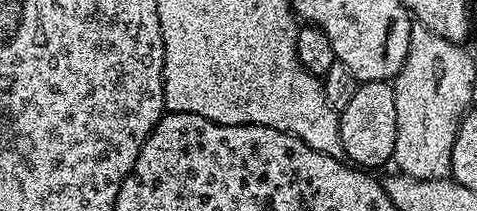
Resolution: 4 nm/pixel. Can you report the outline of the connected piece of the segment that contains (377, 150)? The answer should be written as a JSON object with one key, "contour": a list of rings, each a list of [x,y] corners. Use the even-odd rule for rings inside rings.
{"contour":[[[390,81],[364,82],[353,92],[349,108],[339,115],[339,139],[348,163],[359,168],[375,168],[390,163],[397,144],[397,104],[395,88]]]}

